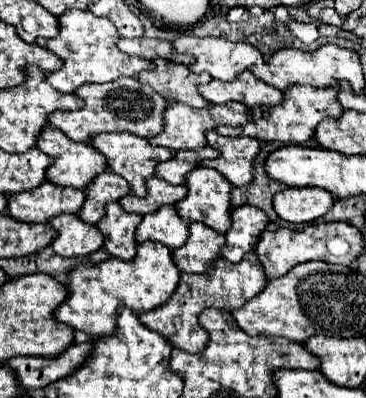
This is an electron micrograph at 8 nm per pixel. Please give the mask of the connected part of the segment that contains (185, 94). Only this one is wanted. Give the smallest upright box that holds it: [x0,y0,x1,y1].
[137,59,211,107]

